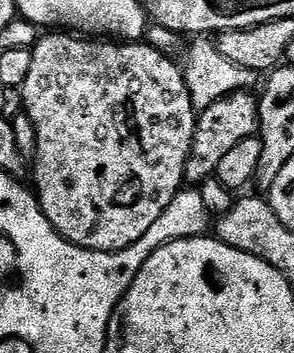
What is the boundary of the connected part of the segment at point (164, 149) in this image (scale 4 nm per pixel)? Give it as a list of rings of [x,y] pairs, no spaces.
[[[52,30],[47,34],[41,35],[36,44],[30,49],[32,57],[30,58],[30,74],[26,74],[26,82],[22,89],[24,95],[23,111],[30,118],[30,122],[34,122],[34,134],[36,135],[36,150],[34,159],[30,164],[30,176],[36,179],[36,188],[34,187],[34,195],[40,202],[40,208],[46,214],[46,218],[56,228],[56,233],[65,236],[67,240],[78,245],[80,248],[89,248],[90,250],[98,250],[99,252],[117,252],[123,248],[128,248],[134,242],[138,242],[138,238],[142,238],[142,234],[146,234],[146,230],[150,230],[150,226],[154,226],[154,221],[158,219],[158,214],[162,214],[166,210],[166,206],[170,206],[170,202],[180,193],[180,189],[185,187],[184,171],[186,170],[186,162],[190,154],[190,146],[194,138],[194,130],[196,129],[196,118],[198,111],[191,102],[191,95],[188,93],[187,82],[184,80],[184,73],[179,63],[175,64],[165,53],[160,52],[156,48],[152,48],[147,42],[105,42],[100,38],[81,38],[76,34],[69,34],[64,30]]]

